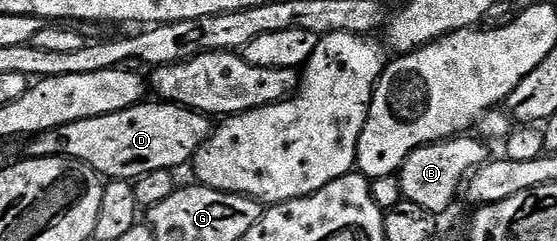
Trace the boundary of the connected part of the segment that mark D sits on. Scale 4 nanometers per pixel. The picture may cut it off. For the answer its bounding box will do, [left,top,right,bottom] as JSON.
[27,101,213,181]

